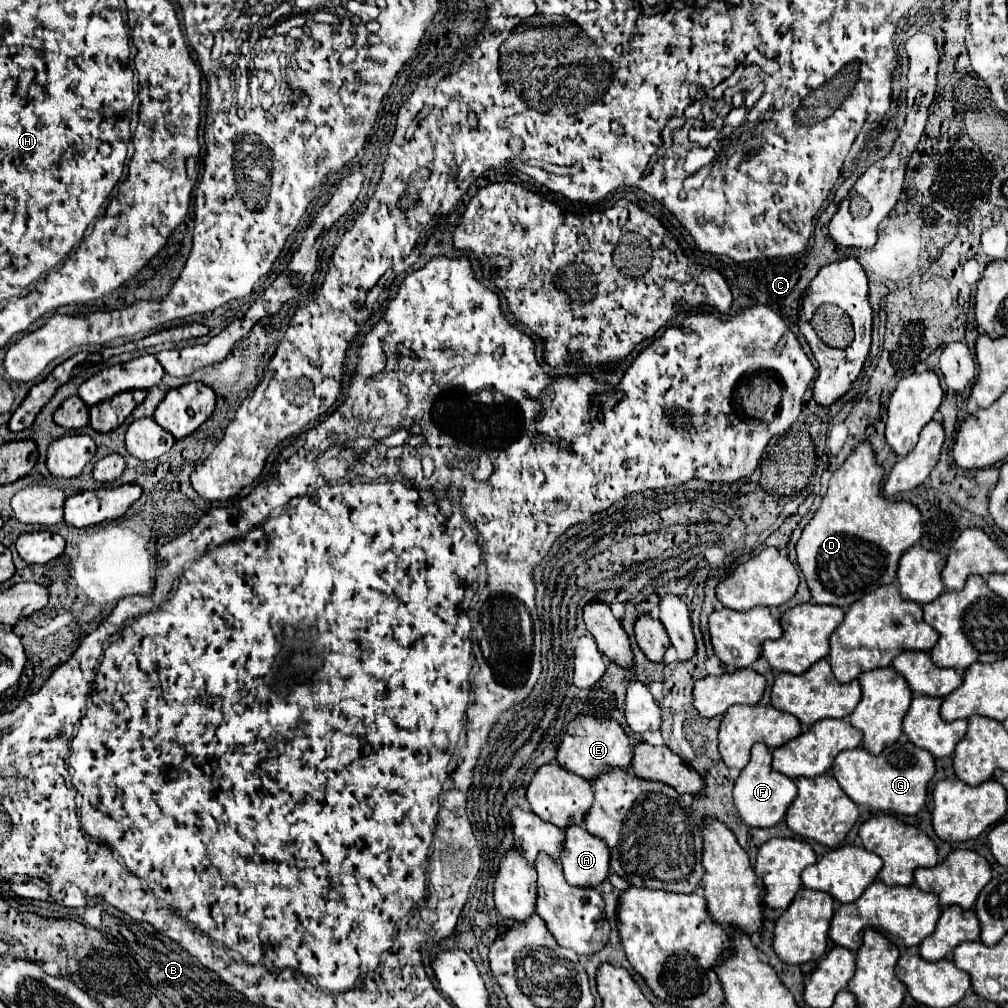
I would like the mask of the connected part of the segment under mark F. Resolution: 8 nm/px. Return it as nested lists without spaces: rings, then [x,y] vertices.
[[[755,743],[755,747],[751,749],[751,761],[741,771],[739,779],[735,781],[735,789],[733,789],[735,807],[741,819],[751,827],[773,827],[785,817],[795,795],[797,795],[795,781],[781,775],[779,771],[773,771],[769,747],[763,743]]]

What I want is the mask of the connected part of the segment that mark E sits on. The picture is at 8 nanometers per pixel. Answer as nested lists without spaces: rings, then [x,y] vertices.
[[[577,717],[569,723],[567,733],[561,737],[561,745],[557,751],[557,763],[563,765],[567,771],[575,771],[583,779],[591,781],[597,775],[607,773],[611,769],[627,771],[633,759],[633,745],[625,735],[623,727],[613,719],[597,719],[597,717]]]

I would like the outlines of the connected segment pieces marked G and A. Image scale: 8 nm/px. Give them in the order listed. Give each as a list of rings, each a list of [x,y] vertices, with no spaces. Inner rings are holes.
[[[903,735],[897,743],[881,751],[881,755],[869,755],[863,747],[841,751],[833,761],[831,773],[857,805],[867,805],[893,815],[915,815],[925,805],[927,787],[935,775],[935,757],[929,751],[915,747]]]
[[[579,825],[565,829],[561,867],[567,883],[575,887],[597,887],[613,873],[609,867],[609,849],[605,841],[587,833]]]

